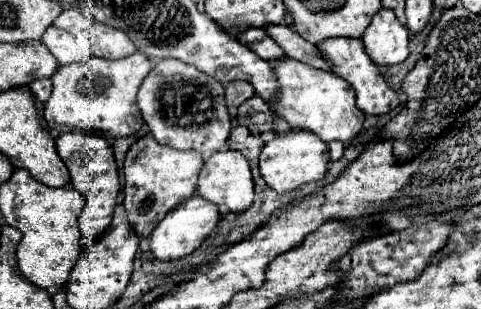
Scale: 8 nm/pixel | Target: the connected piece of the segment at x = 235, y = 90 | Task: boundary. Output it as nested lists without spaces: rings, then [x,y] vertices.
[[[236,80],[236,82],[230,82],[226,86],[226,104],[228,108],[238,108],[242,102],[246,102],[248,98],[252,98],[256,92],[252,88],[250,82],[246,80]]]

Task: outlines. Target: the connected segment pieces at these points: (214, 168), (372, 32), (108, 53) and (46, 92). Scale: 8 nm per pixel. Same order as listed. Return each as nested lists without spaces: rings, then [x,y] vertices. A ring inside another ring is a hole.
[[[222,150],[212,154],[202,166],[198,194],[214,204],[224,204],[230,212],[246,212],[254,202],[254,182],[248,160],[236,150]]]
[[[382,8],[366,28],[364,36],[364,48],[370,60],[376,66],[394,66],[402,64],[410,50],[408,50],[408,40],[410,32],[406,26],[402,26],[396,16]]]
[[[96,22],[90,28],[90,52],[92,56],[98,58],[108,58],[108,60],[120,60],[124,56],[130,56],[138,48],[132,44],[132,40],[120,32],[118,28],[104,26]]]
[[[36,80],[30,84],[30,90],[40,102],[46,102],[50,98],[50,92],[52,92],[52,82],[50,80]]]

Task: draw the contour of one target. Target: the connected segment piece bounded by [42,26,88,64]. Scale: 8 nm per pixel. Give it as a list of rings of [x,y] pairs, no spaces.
[[[50,26],[44,36],[42,36],[42,42],[48,46],[48,50],[56,56],[56,60],[60,64],[72,64],[72,62],[82,62],[86,60],[88,56],[82,52],[80,44],[76,42],[76,38],[66,32],[66,30],[60,30],[60,28],[54,28]]]

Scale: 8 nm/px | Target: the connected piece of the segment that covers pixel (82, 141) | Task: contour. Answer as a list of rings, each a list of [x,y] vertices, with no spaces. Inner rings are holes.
[[[66,132],[56,140],[56,148],[70,172],[70,184],[84,196],[84,202],[86,202],[84,210],[80,214],[80,220],[78,220],[80,234],[84,238],[96,240],[108,230],[108,226],[112,222],[112,212],[116,206],[116,196],[120,192],[118,168],[114,162],[112,146],[108,144],[106,138],[96,136],[96,134]]]

